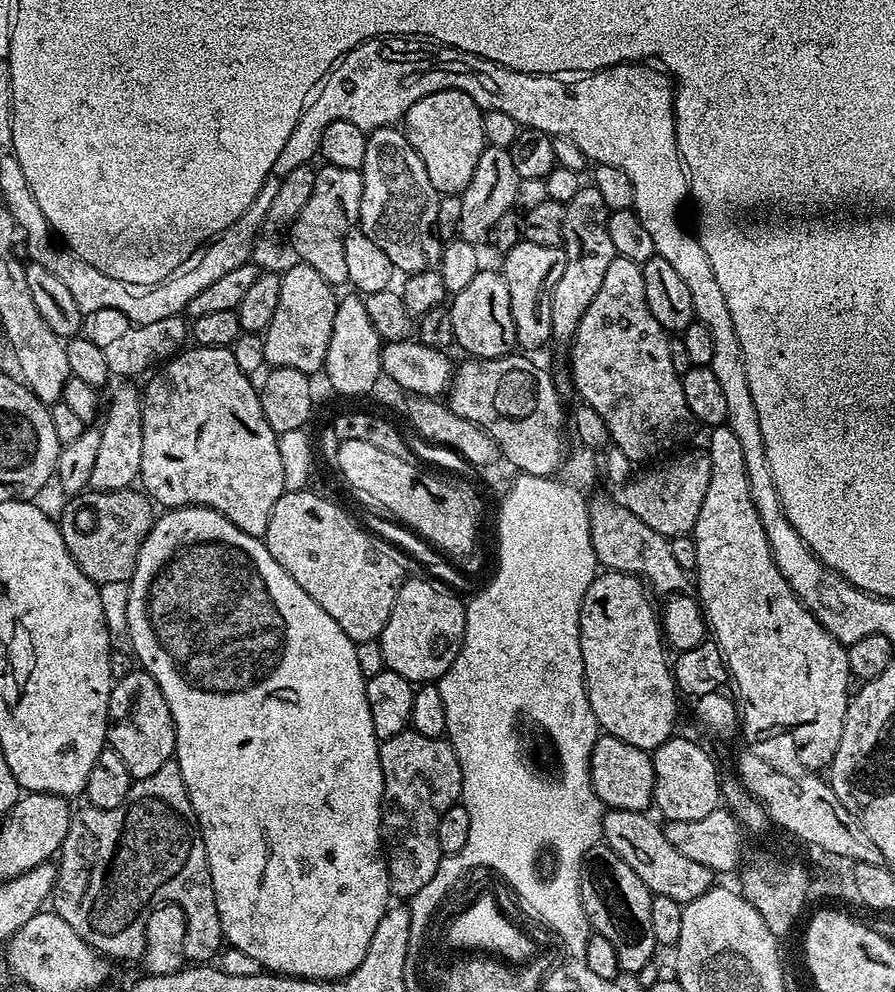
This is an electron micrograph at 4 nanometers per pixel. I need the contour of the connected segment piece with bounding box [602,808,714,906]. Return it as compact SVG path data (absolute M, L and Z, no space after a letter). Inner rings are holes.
M613 808L605 811L603 843L608 844L610 850L614 850L614 854L618 854L618 858L622 858L622 862L626 862L626 866L630 866L634 874L638 874L638 878L642 878L644 885L652 891L653 897L672 900L677 906L689 904L694 898L701 896L707 888L713 887L714 873L706 866L686 858L685 854L680 854L676 845L671 844L666 838L663 827L660 824L656 825L650 817L648 812L635 812L634 810Z

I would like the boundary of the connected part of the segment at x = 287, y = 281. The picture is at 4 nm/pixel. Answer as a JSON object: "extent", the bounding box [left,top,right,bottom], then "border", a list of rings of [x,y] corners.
{"extent":[262,262,338,374],"border":[[[299,262],[293,264],[293,268],[280,277],[282,290],[278,310],[274,310],[274,318],[262,334],[264,362],[272,368],[293,368],[311,374],[324,367],[338,296],[332,293],[335,292],[333,285],[328,284],[314,266]]]}

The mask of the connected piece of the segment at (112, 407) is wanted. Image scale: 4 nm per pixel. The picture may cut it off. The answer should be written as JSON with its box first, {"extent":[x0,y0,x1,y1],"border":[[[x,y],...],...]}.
{"extent":[88,382,142,492],"border":[[[124,382],[121,388],[116,388],[112,392],[112,402],[107,403],[106,411],[103,413],[102,421],[99,425],[100,441],[98,442],[98,455],[94,462],[94,471],[90,474],[88,488],[97,492],[117,492],[123,488],[132,488],[137,483],[140,467],[142,466],[142,403],[141,389],[131,388],[131,383]]]}

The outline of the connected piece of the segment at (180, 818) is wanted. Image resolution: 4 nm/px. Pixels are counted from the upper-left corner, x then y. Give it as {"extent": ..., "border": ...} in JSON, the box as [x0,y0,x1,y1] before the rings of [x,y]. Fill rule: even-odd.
{"extent":[50,759,224,962],"border":[[[175,759],[166,762],[158,774],[150,774],[150,778],[142,778],[133,783],[130,794],[126,794],[126,802],[122,806],[114,806],[114,810],[102,810],[91,806],[84,806],[81,812],[77,811],[70,822],[70,830],[66,830],[66,838],[62,842],[58,853],[58,867],[56,870],[56,885],[52,887],[50,897],[51,911],[58,913],[62,922],[70,925],[70,930],[74,934],[81,936],[84,941],[95,948],[97,952],[105,957],[113,956],[116,960],[136,960],[139,961],[144,954],[146,946],[146,922],[150,914],[161,904],[177,904],[184,911],[184,921],[186,922],[186,934],[184,935],[184,958],[188,962],[212,962],[217,959],[222,948],[224,931],[218,918],[218,906],[214,898],[214,886],[210,882],[210,870],[208,869],[208,859],[206,858],[206,846],[200,833],[200,823],[196,820],[196,815],[190,802],[190,794],[186,790],[186,782],[182,782],[182,770],[176,765]]]}

